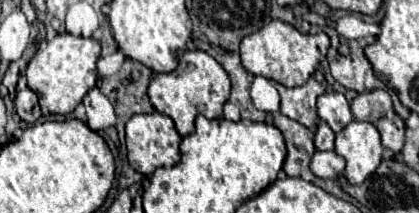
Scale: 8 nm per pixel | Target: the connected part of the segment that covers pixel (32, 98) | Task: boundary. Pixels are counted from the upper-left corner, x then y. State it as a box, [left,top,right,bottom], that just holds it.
[16,81,40,123]

